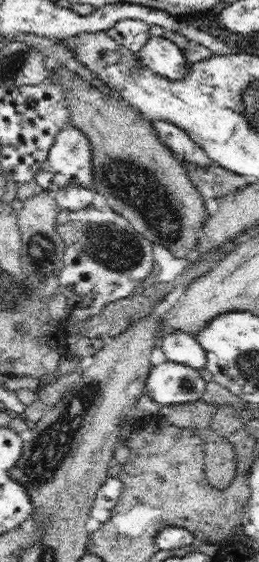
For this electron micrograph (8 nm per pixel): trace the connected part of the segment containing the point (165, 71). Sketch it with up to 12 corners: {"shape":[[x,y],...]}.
{"shape":[[151,36],[139,56],[167,80],[191,72],[183,51],[163,36]]}

